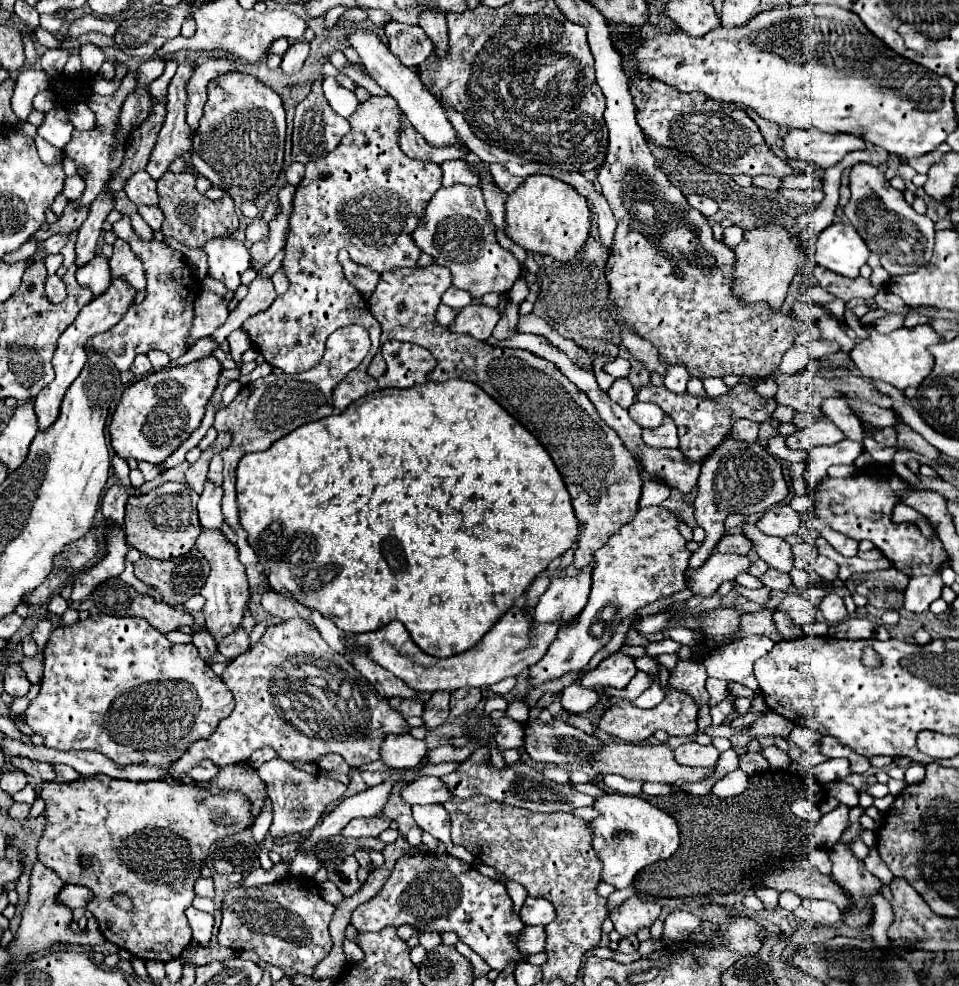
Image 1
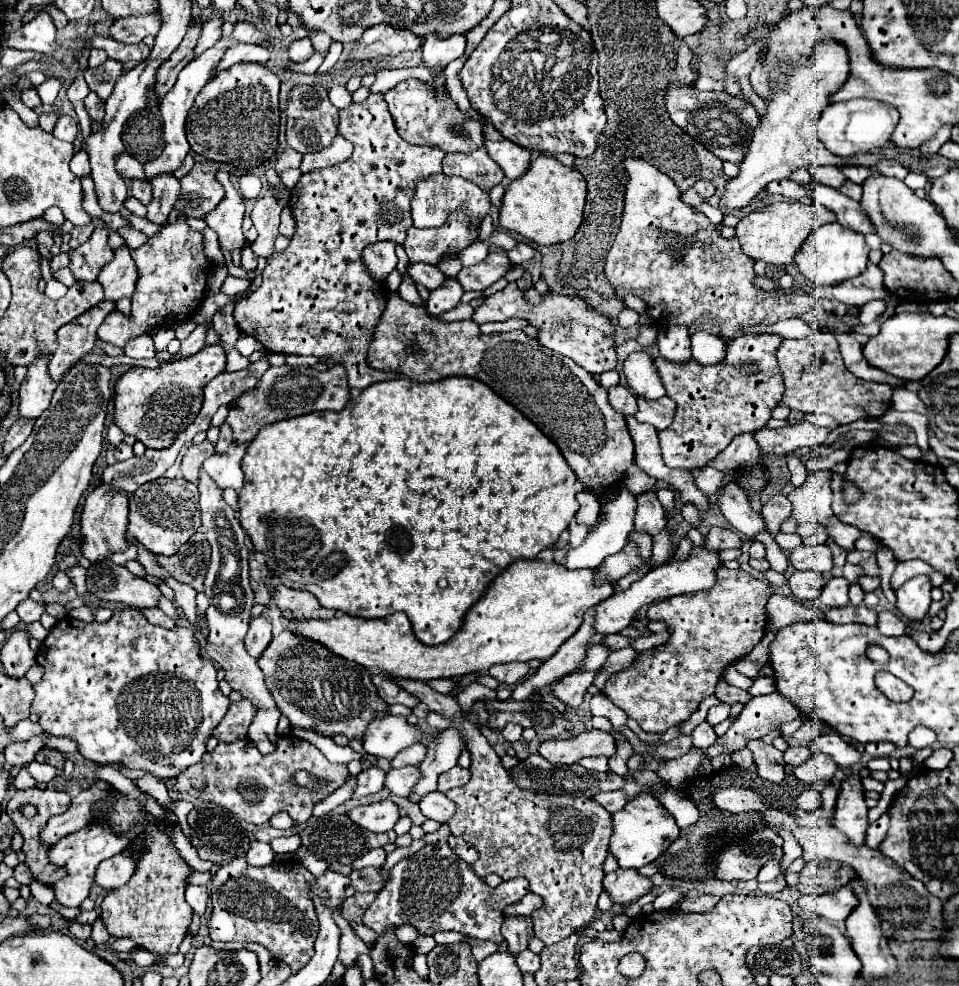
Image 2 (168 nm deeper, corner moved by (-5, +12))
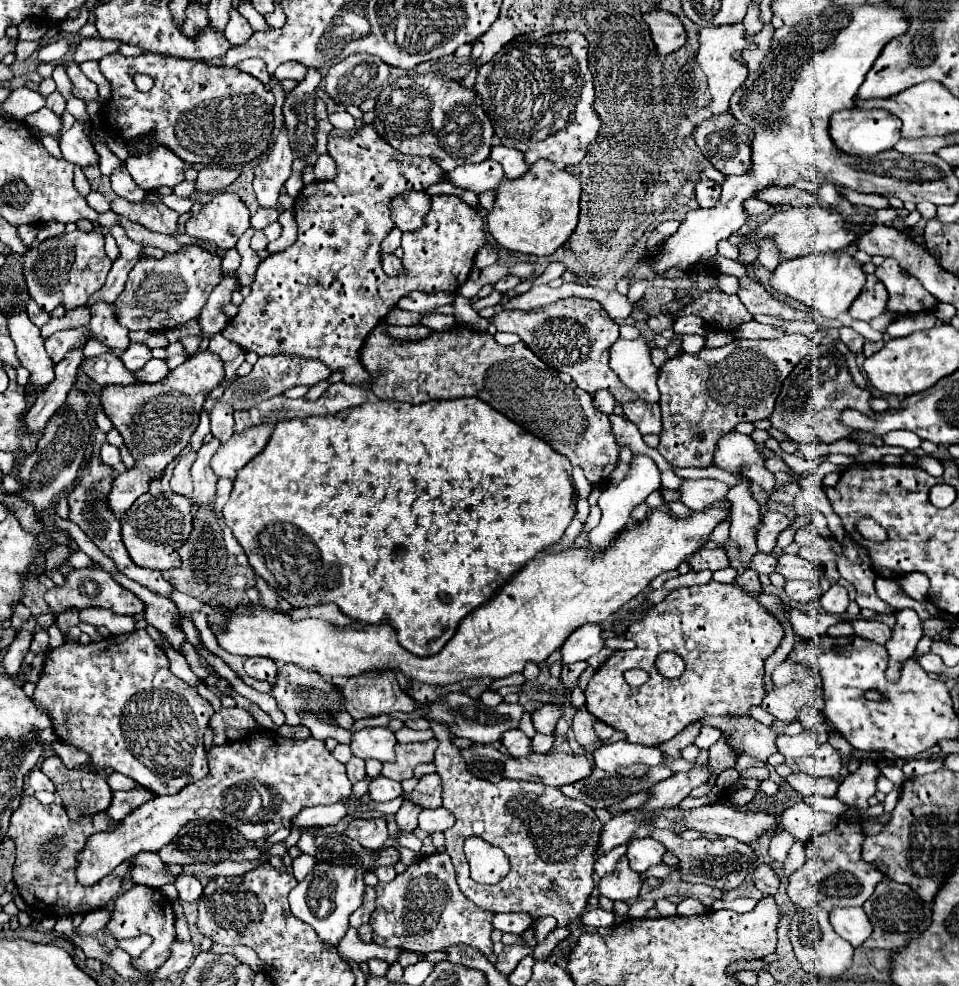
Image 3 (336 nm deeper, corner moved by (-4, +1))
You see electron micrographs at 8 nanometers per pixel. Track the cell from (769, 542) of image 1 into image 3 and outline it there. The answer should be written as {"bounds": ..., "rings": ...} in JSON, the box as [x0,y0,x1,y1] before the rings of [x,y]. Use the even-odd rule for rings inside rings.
{"bounds":[679,479,729,511],"rings":[[[685,479],[679,489],[681,493],[681,501],[693,509],[693,511],[703,511],[703,507],[707,507],[707,503],[715,503],[715,499],[725,499],[729,487],[721,481],[713,481],[713,479]]]}

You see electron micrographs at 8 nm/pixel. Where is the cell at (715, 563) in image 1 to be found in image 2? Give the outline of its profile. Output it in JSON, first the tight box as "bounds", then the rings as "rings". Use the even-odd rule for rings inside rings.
{"bounds":[596,546,722,634],"rings":[[[694,546],[686,560],[672,560],[660,568],[652,568],[644,578],[636,580],[626,592],[614,592],[608,600],[600,602],[596,608],[596,632],[598,634],[616,634],[622,628],[626,628],[632,620],[632,616],[646,604],[652,604],[654,600],[672,598],[678,594],[692,594],[704,588],[712,588],[716,582],[716,570],[722,566],[722,560],[718,552],[708,550],[706,546]]]}

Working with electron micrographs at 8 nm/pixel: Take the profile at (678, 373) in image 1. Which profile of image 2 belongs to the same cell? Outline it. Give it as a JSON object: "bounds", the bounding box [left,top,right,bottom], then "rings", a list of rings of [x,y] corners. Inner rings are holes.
{"bounds":[658,328,692,364],"rings":[[[662,328],[658,332],[658,350],[662,358],[674,364],[686,364],[692,360],[690,336],[684,332],[684,328]]]}

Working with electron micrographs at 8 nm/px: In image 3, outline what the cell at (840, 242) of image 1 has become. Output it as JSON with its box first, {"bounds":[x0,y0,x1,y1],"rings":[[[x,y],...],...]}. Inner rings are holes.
{"bounds":[769,253,865,319],"rings":[[[809,253],[803,257],[781,261],[773,275],[769,285],[785,295],[791,297],[811,311],[821,313],[827,319],[837,319],[841,313],[849,311],[851,303],[861,293],[861,287],[865,283],[865,273],[861,271],[861,265],[851,255],[835,255],[835,253]]]}

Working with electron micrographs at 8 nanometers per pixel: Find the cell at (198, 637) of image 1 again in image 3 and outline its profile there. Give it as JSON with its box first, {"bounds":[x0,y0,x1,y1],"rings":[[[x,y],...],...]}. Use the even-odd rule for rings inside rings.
{"bounds":[67,455,173,595],"rings":[[[91,455],[87,459],[87,465],[81,469],[79,473],[79,479],[75,483],[75,487],[71,489],[71,493],[67,495],[67,503],[69,503],[69,519],[73,523],[77,523],[85,533],[87,537],[107,555],[113,559],[115,567],[127,575],[129,579],[149,587],[151,591],[159,591],[159,595],[169,595],[173,591],[171,583],[167,583],[159,571],[155,569],[141,569],[141,567],[135,567],[135,563],[131,563],[131,557],[127,555],[127,549],[123,547],[123,541],[121,541],[121,523],[117,519],[117,515],[109,509],[107,505],[107,495],[111,493],[111,487],[113,487],[113,481],[115,481],[115,471],[113,467],[105,465],[101,461],[101,457],[95,457]]]}

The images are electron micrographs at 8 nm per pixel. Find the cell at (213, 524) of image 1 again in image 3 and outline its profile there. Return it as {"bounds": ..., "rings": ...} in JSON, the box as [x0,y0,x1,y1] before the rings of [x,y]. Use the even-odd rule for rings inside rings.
{"bounds":[211,421,275,479],"rings":[[[275,421],[259,425],[259,427],[247,427],[241,433],[233,433],[227,443],[223,443],[217,453],[211,459],[211,467],[219,477],[235,479],[235,473],[247,465],[257,453],[263,451],[267,445],[271,433],[273,433]]]}

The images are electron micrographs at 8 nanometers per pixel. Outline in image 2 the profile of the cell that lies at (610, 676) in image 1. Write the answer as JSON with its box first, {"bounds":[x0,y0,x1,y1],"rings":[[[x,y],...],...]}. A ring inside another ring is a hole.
{"bounds":[552,670,598,708],"rings":[[[580,670],[580,672],[572,672],[568,676],[564,676],[560,682],[554,684],[552,692],[568,706],[568,708],[576,708],[578,704],[582,704],[586,690],[592,686],[594,678],[598,676],[598,670]]]}

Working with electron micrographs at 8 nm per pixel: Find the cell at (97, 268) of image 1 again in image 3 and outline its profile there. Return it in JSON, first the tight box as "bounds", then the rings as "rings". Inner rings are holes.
{"bounds":[23,229,111,313],"rings":[[[75,229],[31,245],[31,249],[23,255],[23,277],[31,299],[47,313],[59,305],[65,311],[83,307],[87,299],[105,285],[105,277],[111,269],[111,259],[107,257],[103,243],[105,239],[99,231],[83,233]]]}

